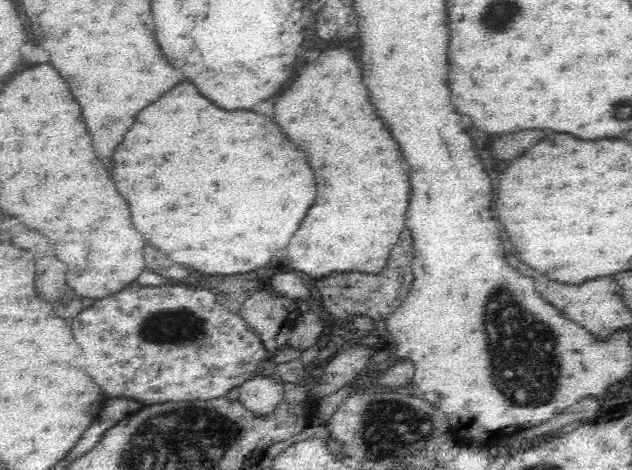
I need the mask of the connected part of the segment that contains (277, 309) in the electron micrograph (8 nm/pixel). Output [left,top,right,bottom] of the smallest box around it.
[235,292,300,355]

